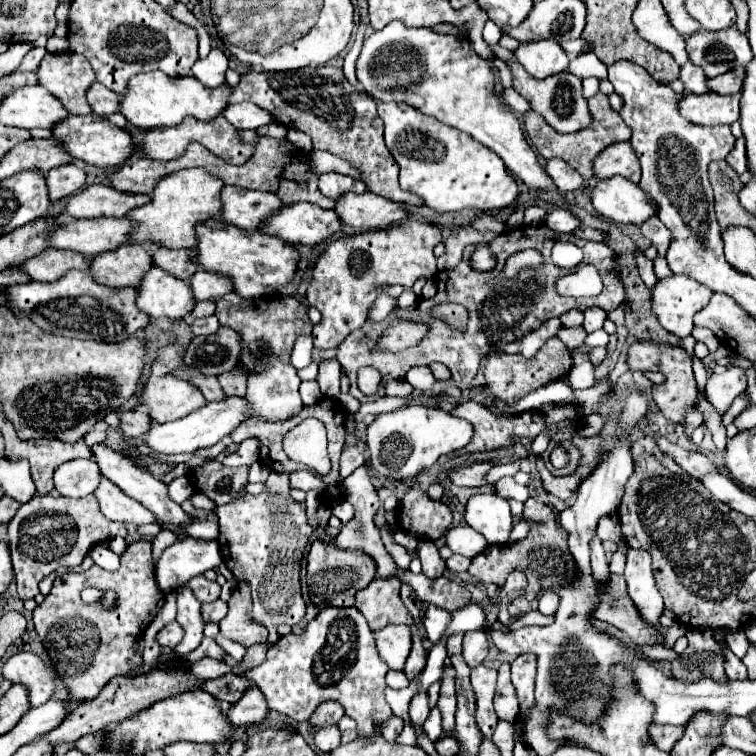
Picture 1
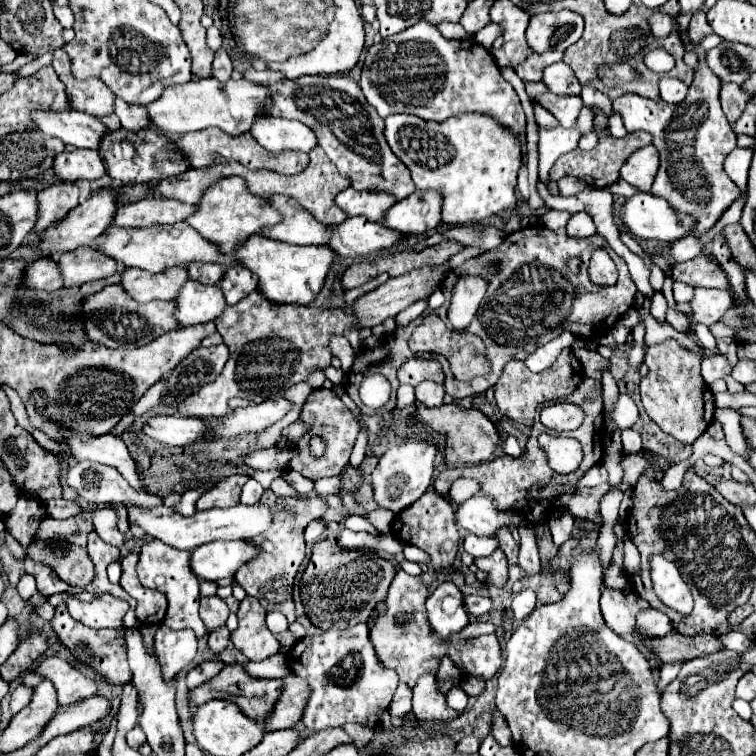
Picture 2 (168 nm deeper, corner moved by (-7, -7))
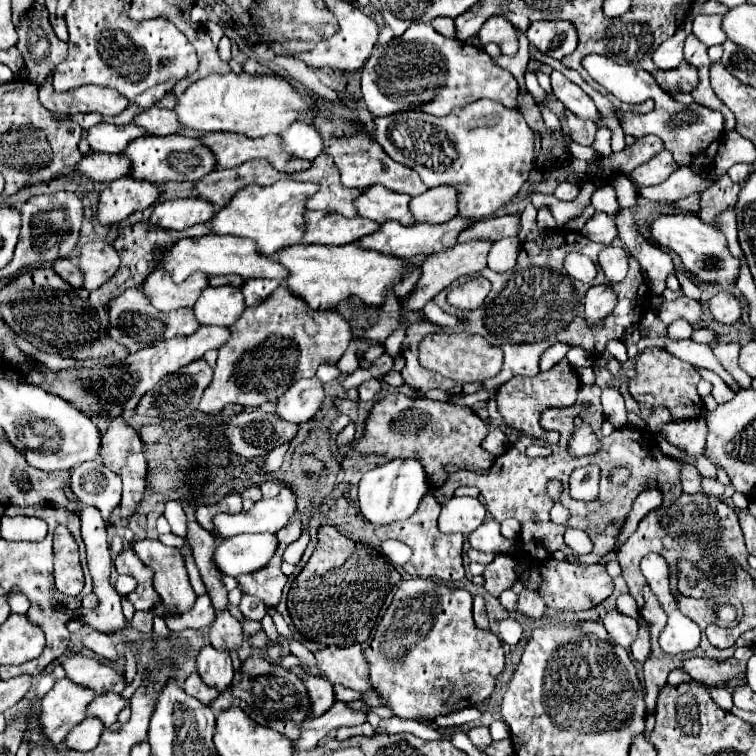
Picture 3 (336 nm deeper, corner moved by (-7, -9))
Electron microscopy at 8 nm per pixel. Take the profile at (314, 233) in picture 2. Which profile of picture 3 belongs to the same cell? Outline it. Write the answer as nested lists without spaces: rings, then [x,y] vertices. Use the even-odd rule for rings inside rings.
[[[304,211],[304,243],[320,243],[320,245],[346,245],[356,239],[376,231],[378,223],[368,221],[364,217],[346,219],[338,213],[326,211]]]

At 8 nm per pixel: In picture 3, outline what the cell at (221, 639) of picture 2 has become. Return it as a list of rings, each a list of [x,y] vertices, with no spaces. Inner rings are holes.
[[[212,645],[202,647],[198,655],[198,673],[206,685],[214,685],[218,691],[224,691],[234,677],[230,653],[220,651]]]

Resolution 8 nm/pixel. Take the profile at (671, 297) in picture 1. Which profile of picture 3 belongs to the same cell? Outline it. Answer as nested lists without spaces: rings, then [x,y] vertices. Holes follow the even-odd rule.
[[[718,293],[710,299],[708,311],[714,321],[726,325],[726,323],[736,323],[742,315],[742,303],[730,295],[730,293]]]

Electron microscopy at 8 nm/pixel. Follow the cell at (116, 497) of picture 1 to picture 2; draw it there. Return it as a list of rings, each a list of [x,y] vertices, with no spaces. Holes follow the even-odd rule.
[[[128,505],[128,519],[136,521],[148,535],[176,547],[176,549],[186,549],[192,551],[204,543],[212,543],[218,539],[252,539],[260,533],[264,533],[270,523],[272,523],[272,511],[268,509],[268,505],[236,505],[236,507],[228,507],[228,509],[206,509],[206,511],[198,511],[192,517],[182,517],[178,515],[174,509],[170,507],[154,507],[150,511]]]

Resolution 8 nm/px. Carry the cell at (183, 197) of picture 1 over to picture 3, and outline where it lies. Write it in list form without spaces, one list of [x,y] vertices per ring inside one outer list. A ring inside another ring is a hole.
[[[278,181],[272,187],[260,185],[246,185],[222,207],[214,213],[214,217],[206,223],[208,229],[216,235],[238,235],[250,237],[256,243],[260,255],[270,257],[272,253],[280,251],[282,247],[296,245],[302,241],[304,231],[304,203],[306,199],[316,193],[314,183],[298,183],[298,181]]]

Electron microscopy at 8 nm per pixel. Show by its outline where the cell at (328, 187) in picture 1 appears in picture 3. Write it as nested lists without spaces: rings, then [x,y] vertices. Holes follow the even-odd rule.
[[[372,185],[362,191],[362,195],[354,201],[354,207],[360,217],[372,219],[376,223],[398,221],[400,225],[410,225],[412,217],[408,211],[408,201],[408,195],[388,191],[380,185]]]

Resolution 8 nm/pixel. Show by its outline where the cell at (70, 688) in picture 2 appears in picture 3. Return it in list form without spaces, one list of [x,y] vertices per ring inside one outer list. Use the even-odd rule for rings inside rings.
[[[82,655],[68,657],[62,661],[62,667],[66,671],[66,677],[72,683],[82,685],[94,691],[96,695],[108,693],[108,691],[120,693],[126,687],[124,677],[120,677],[110,665],[94,657],[82,657]]]

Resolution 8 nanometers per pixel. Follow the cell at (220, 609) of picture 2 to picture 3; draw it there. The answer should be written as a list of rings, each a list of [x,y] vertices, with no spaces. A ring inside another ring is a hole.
[[[216,611],[216,619],[208,631],[208,639],[216,649],[238,649],[244,639],[240,621],[230,611]]]

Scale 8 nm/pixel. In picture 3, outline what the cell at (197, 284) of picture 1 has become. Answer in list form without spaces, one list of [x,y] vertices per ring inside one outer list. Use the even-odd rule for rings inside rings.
[[[246,279],[240,287],[246,305],[256,305],[260,303],[264,297],[268,297],[276,287],[280,285],[280,281],[276,279]]]

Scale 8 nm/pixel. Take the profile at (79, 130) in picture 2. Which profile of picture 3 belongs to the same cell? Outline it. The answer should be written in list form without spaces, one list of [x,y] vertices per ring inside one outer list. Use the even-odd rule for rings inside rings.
[[[98,123],[98,125],[94,125],[94,127],[88,129],[86,141],[88,141],[88,145],[90,145],[92,151],[122,153],[124,147],[132,139],[142,137],[142,135],[148,135],[148,133],[146,131],[140,131],[140,127],[132,127],[130,123],[128,125],[122,125],[122,127],[108,125],[108,123]]]

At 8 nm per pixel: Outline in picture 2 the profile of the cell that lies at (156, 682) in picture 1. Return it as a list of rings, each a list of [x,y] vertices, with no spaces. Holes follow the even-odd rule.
[[[232,663],[232,665],[224,665],[224,669],[208,683],[192,689],[190,697],[188,697],[188,707],[192,709],[192,707],[204,705],[206,701],[212,701],[212,699],[226,699],[226,701],[234,701],[236,705],[240,705],[240,709],[254,721],[264,723],[264,717],[268,717],[268,713],[272,713],[272,705],[276,703],[276,697],[280,697],[280,689],[284,689],[282,679],[248,677],[248,673],[244,673],[244,667],[240,663]]]

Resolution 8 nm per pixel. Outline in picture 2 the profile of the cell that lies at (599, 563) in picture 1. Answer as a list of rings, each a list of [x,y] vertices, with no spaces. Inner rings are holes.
[[[604,589],[600,597],[600,609],[604,623],[620,637],[630,635],[634,631],[636,623],[636,613],[640,609],[650,607],[644,599],[636,597],[636,593],[622,593],[614,589]]]

